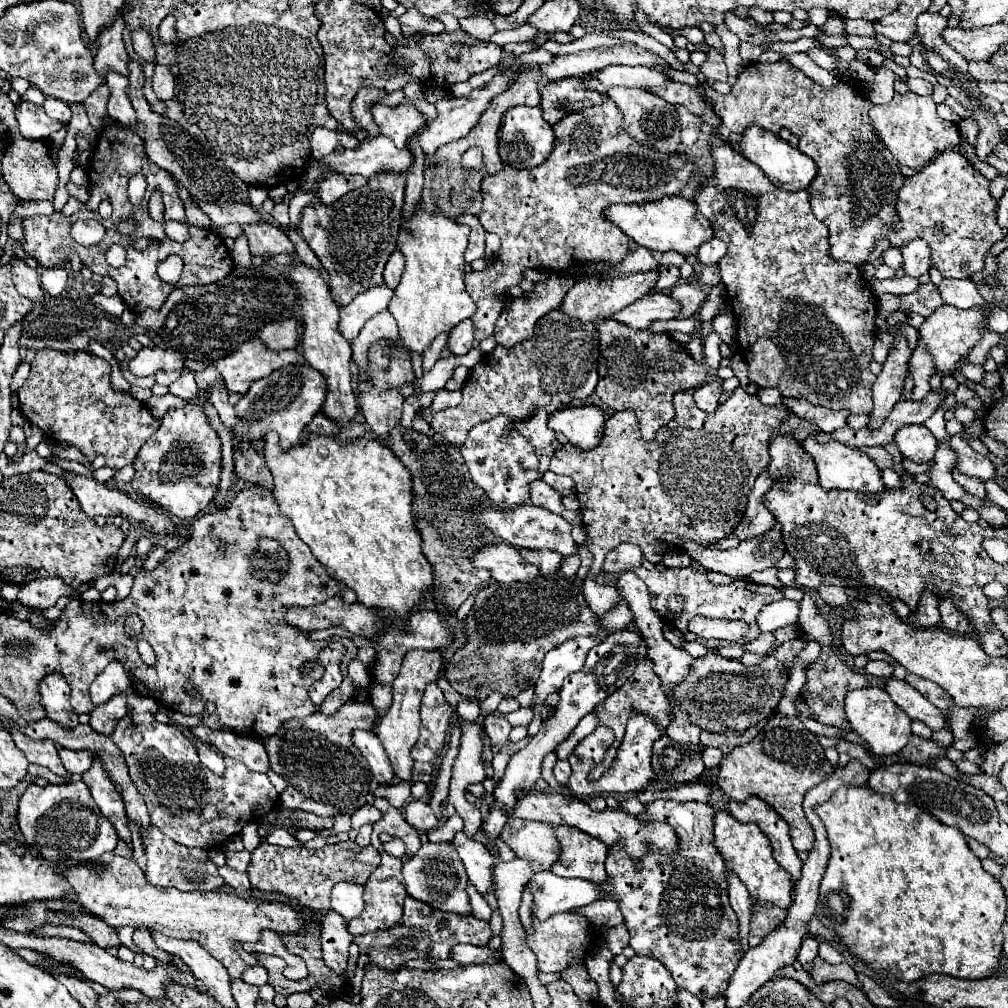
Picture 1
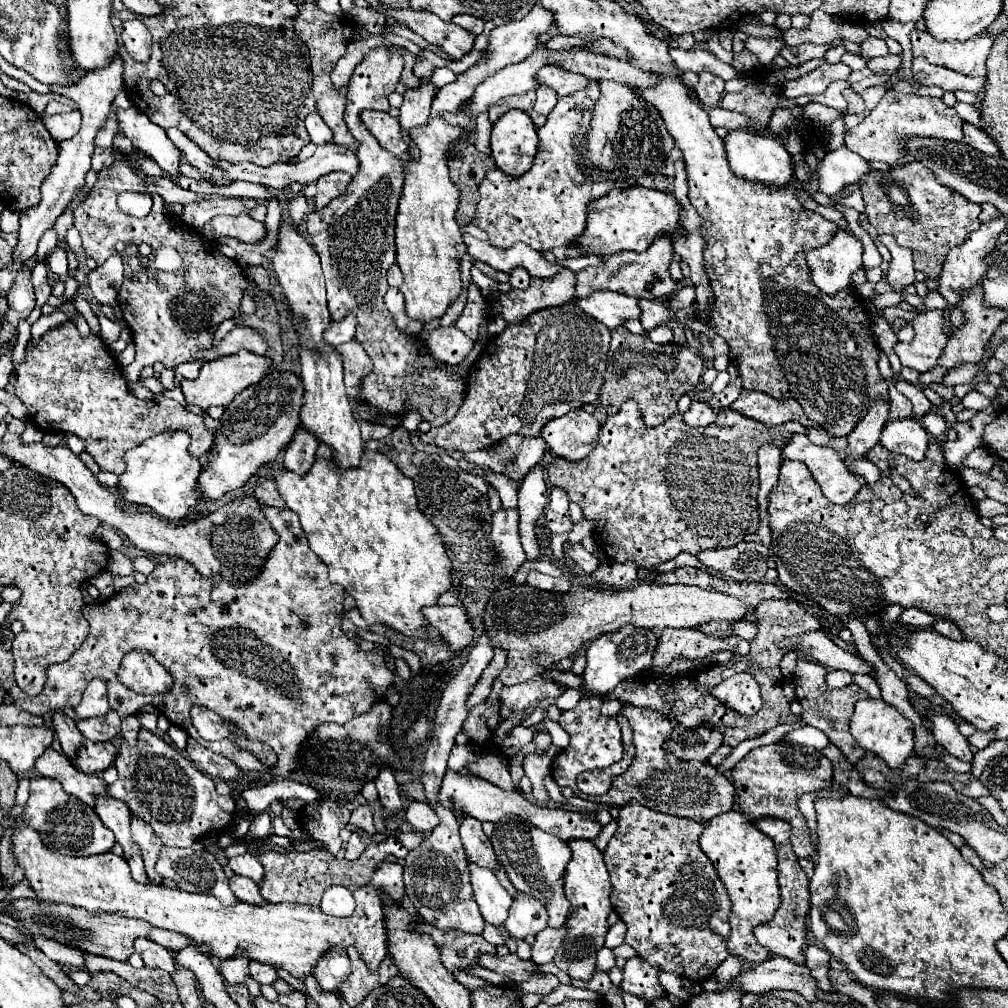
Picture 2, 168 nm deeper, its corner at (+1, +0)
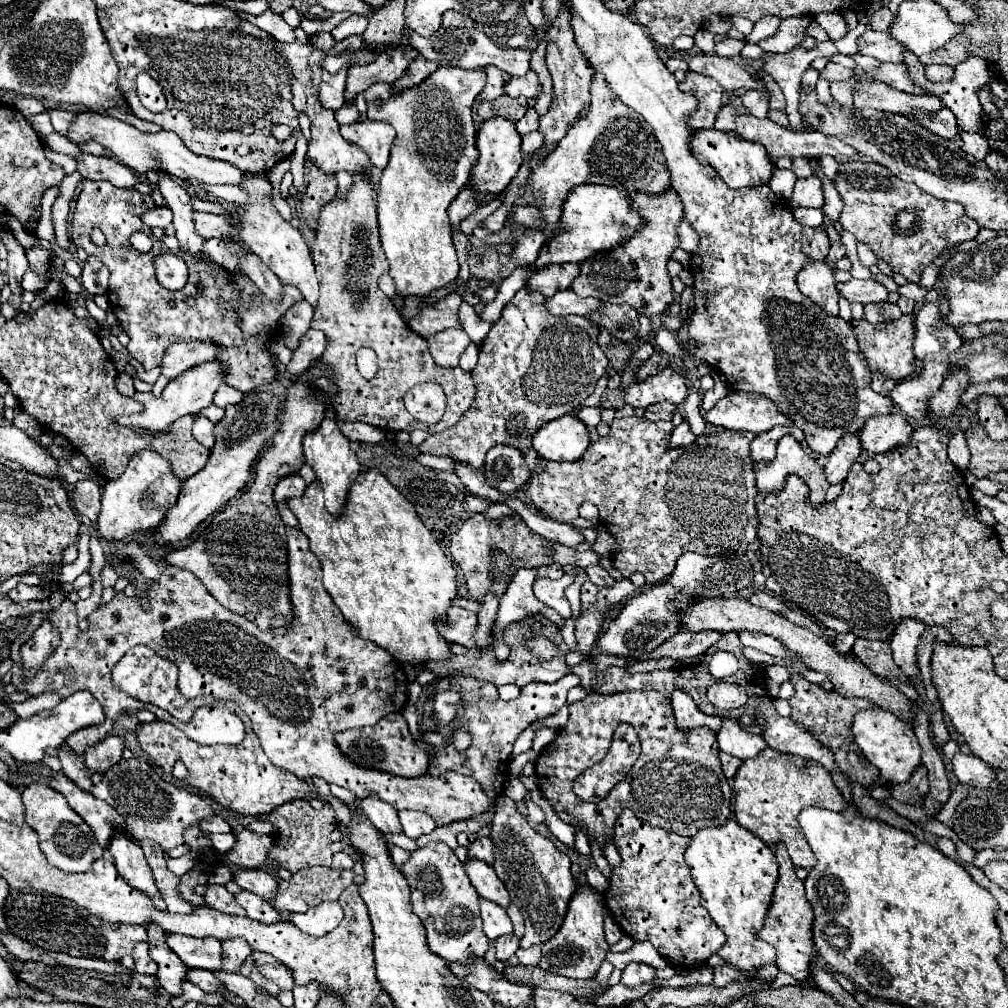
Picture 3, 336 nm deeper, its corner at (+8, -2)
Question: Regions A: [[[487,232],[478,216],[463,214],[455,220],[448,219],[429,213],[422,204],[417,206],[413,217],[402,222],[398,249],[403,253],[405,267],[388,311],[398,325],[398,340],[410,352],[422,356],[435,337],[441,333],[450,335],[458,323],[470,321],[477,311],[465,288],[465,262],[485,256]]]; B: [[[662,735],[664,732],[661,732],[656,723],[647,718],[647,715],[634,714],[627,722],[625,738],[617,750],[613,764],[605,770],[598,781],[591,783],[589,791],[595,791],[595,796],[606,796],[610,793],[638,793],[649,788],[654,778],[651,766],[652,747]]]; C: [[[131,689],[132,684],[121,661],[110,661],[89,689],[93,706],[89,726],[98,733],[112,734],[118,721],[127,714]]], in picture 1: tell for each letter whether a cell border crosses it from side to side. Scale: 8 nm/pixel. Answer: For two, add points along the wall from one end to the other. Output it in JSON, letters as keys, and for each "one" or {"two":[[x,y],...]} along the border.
{"A":{"two":[[453,220],[464,224],[469,229],[466,249],[463,254],[465,261]]},"B":"one","C":{"two":[[128,691],[118,692],[103,703],[93,707]]}}

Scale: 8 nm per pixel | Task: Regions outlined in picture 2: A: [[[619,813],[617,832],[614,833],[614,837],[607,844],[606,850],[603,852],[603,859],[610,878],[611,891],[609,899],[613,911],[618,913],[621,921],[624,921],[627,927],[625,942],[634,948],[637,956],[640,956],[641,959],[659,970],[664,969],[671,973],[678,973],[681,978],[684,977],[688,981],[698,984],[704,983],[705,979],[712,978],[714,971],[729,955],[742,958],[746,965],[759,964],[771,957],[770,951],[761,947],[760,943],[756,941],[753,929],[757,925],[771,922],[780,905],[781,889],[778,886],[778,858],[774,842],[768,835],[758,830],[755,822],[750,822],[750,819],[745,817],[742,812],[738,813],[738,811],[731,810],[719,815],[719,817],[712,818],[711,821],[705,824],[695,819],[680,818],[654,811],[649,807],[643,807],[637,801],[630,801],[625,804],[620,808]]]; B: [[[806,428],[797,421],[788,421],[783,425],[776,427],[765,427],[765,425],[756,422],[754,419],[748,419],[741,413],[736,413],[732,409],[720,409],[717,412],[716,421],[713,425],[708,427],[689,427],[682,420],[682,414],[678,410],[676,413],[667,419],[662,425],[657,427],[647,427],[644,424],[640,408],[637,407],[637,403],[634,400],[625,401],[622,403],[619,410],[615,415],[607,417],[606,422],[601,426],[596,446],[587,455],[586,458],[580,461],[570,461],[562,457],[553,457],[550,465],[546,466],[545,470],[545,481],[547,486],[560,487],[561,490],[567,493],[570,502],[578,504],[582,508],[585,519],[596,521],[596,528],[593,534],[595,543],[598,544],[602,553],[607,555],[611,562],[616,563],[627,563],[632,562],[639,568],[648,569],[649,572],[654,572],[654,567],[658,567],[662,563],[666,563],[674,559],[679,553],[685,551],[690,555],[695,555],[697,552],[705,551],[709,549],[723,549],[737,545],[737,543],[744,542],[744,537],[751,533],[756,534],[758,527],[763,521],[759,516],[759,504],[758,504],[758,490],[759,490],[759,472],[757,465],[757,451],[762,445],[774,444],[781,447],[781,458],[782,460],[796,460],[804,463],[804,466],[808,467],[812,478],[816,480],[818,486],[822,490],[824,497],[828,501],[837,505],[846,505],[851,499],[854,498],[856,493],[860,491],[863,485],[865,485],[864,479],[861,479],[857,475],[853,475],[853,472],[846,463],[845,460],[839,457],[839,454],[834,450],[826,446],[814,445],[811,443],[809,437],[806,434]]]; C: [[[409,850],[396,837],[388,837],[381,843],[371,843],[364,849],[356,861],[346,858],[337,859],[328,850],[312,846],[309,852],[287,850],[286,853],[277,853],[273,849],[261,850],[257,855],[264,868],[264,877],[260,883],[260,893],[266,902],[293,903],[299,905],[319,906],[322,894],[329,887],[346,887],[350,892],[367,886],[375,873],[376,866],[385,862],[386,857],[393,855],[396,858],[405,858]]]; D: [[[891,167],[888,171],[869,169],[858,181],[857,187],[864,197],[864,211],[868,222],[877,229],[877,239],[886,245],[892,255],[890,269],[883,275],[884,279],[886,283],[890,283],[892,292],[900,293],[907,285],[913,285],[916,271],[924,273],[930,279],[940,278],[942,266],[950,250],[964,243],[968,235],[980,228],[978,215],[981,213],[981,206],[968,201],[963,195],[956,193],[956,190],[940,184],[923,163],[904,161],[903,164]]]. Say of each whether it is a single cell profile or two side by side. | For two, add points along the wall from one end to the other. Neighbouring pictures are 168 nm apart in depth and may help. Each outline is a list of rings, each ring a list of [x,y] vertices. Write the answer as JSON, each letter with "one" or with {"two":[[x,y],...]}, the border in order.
{"A":{"two":[[705,824],[698,844],[729,898],[730,929],[726,948],[730,954]]},"B":{"two":[[805,433],[794,433],[783,448]]},"C":"one","D":{"two":[[877,234],[884,233],[890,235],[900,245],[905,246],[911,252],[915,271]]}}

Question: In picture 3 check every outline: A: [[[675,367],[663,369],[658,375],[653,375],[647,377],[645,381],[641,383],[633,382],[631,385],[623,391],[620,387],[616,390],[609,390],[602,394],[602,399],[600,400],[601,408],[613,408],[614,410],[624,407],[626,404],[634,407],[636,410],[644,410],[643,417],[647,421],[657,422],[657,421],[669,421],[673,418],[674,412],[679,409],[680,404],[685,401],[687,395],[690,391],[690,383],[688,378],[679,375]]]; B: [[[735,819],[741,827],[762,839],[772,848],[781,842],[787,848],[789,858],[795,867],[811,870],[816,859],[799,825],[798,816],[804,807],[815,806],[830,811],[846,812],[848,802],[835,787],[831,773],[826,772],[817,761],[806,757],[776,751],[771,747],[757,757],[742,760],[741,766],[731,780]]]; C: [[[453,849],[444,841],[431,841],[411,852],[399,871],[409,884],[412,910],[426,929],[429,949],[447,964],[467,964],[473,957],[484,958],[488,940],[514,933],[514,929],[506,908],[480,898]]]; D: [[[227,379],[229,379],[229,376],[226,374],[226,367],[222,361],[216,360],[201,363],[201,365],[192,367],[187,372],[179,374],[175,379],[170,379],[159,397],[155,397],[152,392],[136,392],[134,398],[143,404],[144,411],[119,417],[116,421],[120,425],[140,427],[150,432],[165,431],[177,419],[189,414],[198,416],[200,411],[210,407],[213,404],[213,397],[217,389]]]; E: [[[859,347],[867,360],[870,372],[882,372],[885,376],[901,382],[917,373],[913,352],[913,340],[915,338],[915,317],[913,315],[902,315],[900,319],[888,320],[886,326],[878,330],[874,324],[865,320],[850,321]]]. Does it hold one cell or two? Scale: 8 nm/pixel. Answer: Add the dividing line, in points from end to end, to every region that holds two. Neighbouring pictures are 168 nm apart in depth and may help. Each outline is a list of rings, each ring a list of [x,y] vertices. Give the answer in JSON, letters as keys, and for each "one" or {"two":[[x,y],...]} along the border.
{"A":{"two":[[678,406],[668,400],[661,400],[650,404],[645,409]]},"B":"one","C":{"two":[[480,898],[478,900],[478,907],[481,926],[488,939]]},"D":"one","E":"one"}

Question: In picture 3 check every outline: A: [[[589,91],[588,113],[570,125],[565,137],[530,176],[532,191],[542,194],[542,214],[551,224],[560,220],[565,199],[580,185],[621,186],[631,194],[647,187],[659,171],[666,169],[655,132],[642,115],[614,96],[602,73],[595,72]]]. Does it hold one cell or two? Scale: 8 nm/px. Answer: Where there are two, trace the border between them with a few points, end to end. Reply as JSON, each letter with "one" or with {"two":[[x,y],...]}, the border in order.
{"A":"one"}

